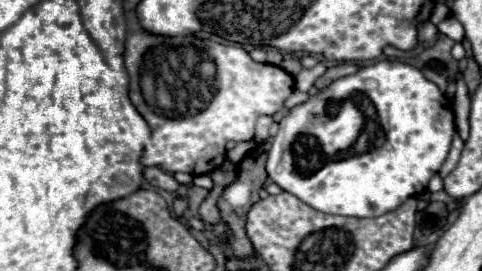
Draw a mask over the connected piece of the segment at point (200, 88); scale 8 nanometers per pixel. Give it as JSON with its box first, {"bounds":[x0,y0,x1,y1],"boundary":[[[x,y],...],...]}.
{"bounds":[125,30,293,176],"boundary":[[[137,30],[125,42],[125,68],[131,80],[129,98],[137,112],[147,120],[151,138],[145,144],[143,166],[159,166],[171,174],[187,172],[191,176],[211,174],[225,160],[225,144],[229,140],[253,140],[255,120],[261,114],[273,116],[283,108],[285,98],[293,92],[293,76],[273,64],[255,62],[239,46],[223,46],[197,36],[161,36],[147,30]]]}

